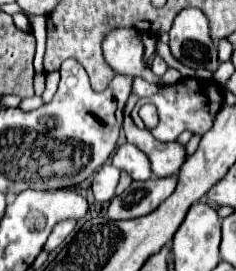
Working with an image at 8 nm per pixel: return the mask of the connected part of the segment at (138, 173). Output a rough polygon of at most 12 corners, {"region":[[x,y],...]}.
{"region":[[134,145],[118,147],[112,163],[134,181],[150,177],[150,161]]}

